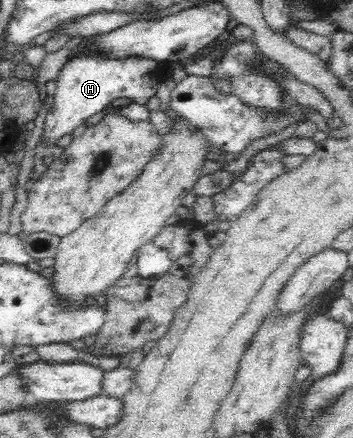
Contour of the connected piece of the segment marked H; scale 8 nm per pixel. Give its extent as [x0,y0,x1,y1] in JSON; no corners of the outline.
[39,55,168,145]

